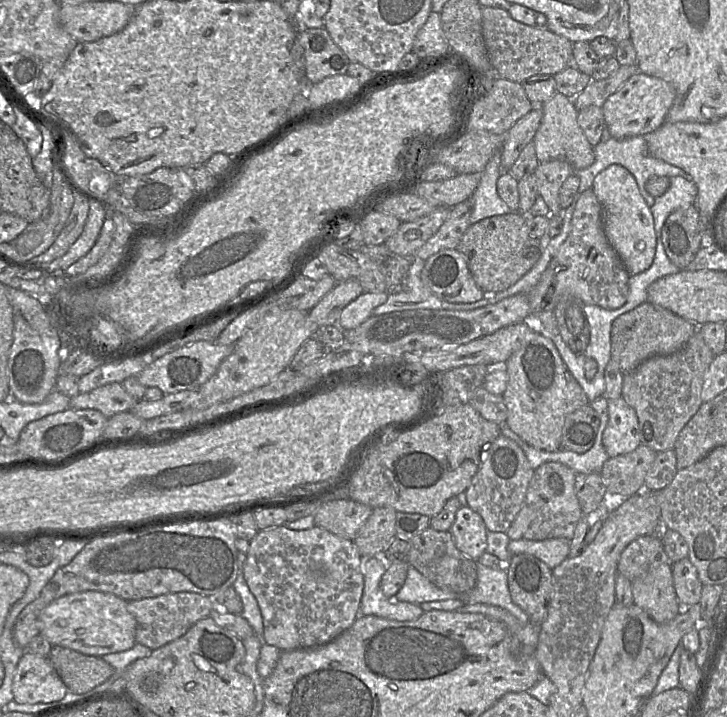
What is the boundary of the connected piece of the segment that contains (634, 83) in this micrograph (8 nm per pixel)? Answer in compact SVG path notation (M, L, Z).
M642 72L632 75L601 106L609 135L622 139L631 136L644 136L656 130L666 122L674 99L674 88L668 82Z

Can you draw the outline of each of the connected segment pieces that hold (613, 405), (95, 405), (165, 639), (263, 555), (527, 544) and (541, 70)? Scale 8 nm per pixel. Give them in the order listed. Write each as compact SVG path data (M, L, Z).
M622 397L608 400L608 423L602 442L609 457L630 453L641 444L637 414Z
M110 383L69 398L69 405L77 410L97 410L110 418L117 413L131 411L137 401L139 400L126 392L121 383Z
M192 592L168 593L127 601L127 610L136 620L135 641L151 650L183 636L196 622L209 617L212 609L212 598Z
M321 527L260 530L249 541L241 572L262 615L263 643L284 652L317 647L338 637L360 615L362 566L363 559L352 540Z
M564 538L540 541L510 540L508 552L511 556L518 554L532 555L553 570L569 557L570 540Z
M483 6L482 34L488 58L497 75L513 82L523 83L535 75L555 75L573 62L573 43L548 28L523 24L511 17L507 10Z

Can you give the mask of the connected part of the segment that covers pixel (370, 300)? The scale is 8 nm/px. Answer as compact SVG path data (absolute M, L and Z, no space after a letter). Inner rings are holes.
M387 291L377 293L363 292L342 310L338 325L343 330L352 330L358 327L373 315L373 310L376 307L386 302L388 296Z

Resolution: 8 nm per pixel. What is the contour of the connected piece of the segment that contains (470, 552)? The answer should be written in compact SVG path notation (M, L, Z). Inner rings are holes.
M468 505L461 506L450 529L456 547L469 558L478 558L487 552L487 528L483 518Z

